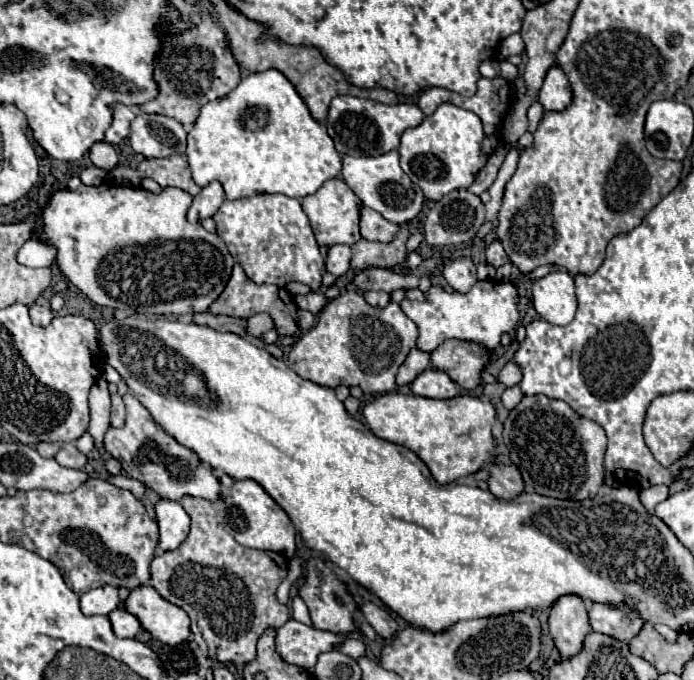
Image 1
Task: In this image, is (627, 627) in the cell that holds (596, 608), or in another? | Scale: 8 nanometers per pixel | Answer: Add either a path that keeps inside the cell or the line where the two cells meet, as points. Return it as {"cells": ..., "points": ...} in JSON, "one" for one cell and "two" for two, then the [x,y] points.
{"cells":"one","points":[[612,620]]}

